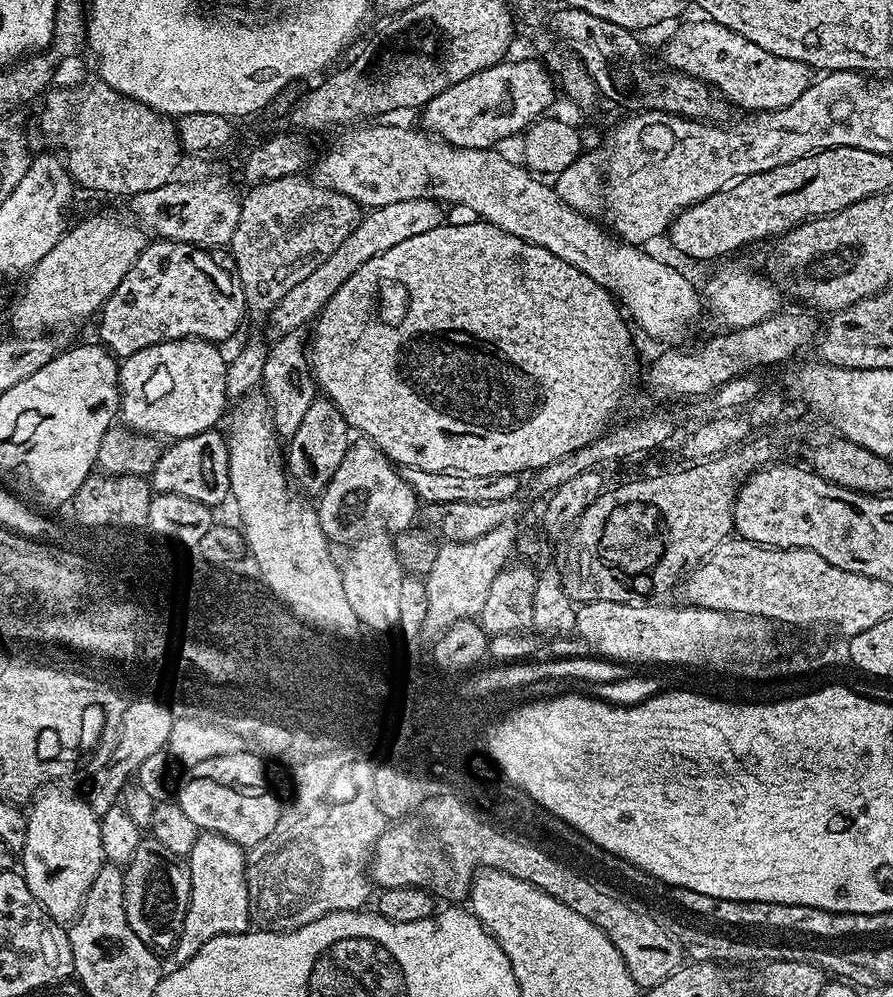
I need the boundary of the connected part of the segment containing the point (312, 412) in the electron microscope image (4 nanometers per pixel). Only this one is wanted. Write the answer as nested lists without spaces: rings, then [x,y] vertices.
[[[316,398],[306,410],[298,430],[294,430],[287,444],[286,471],[291,483],[297,489],[305,488],[308,492],[320,494],[334,477],[334,472],[338,470],[343,458],[346,457],[350,445],[350,429],[334,404],[331,404],[327,398]]]

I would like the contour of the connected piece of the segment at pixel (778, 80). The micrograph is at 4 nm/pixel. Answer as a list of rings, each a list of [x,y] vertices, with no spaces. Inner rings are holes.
[[[714,23],[712,28],[716,28],[716,32],[708,32],[711,87],[733,107],[740,106],[742,111],[753,113],[784,109],[796,102],[813,83],[813,69],[803,59],[770,54],[721,23]]]

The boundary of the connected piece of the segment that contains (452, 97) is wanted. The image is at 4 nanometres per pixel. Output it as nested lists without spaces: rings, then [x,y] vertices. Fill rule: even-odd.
[[[534,58],[525,60],[497,61],[481,71],[474,72],[466,79],[452,84],[436,95],[422,109],[423,127],[427,133],[442,137],[444,141],[460,148],[488,148],[495,149],[496,143],[512,135],[517,129],[525,131],[532,123],[541,117],[554,102],[556,86],[551,73],[545,65]]]

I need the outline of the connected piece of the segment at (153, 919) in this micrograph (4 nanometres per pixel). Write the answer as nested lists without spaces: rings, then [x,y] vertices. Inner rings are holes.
[[[141,839],[124,869],[124,909],[130,930],[160,954],[171,953],[184,929],[186,910],[190,902],[190,874],[179,859],[168,855],[162,842]]]

